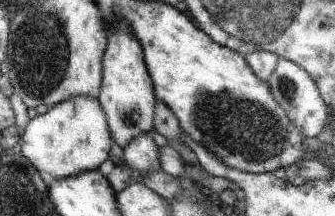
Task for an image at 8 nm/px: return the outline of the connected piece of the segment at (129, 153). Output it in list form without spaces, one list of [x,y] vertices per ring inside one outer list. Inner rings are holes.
[[[140,135],[140,137],[134,139],[134,142],[128,143],[122,150],[126,165],[132,167],[134,171],[138,171],[142,175],[161,171],[161,150],[152,141],[150,135]]]

